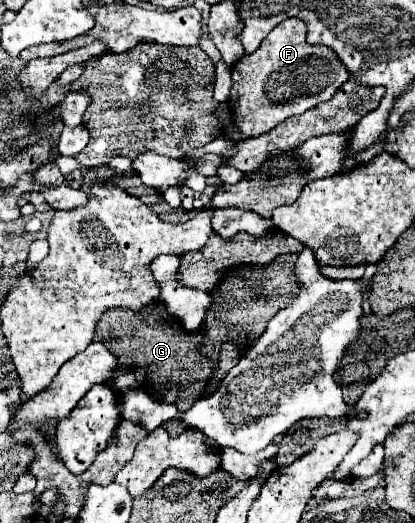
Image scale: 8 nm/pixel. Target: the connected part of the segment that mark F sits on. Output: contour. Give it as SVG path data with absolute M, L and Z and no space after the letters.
M292 18L280 22L254 54L246 54L232 66L232 92L228 104L236 114L236 122L248 136L270 132L282 120L302 114L320 102L328 102L336 90L348 80L350 72L342 60L322 44L306 42L306 26Z

